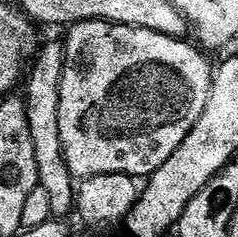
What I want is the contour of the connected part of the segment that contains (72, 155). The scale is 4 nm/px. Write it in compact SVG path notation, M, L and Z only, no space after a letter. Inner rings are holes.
M79 20L71 25L67 32L68 36L63 37L66 66L62 70L62 98L58 110L58 130L62 130L62 150L66 158L66 166L76 178L101 176L102 174L126 174L133 178L153 176L162 166L162 162L166 162L166 158L170 158L170 154L174 154L174 150L182 146L182 138L186 138L186 134L194 130L194 122L202 118L202 110L206 110L206 102L210 98L212 89L213 65L208 65L208 60L204 57L207 55L195 43L187 44L187 39L158 34L154 30L135 28L125 24L112 24L108 20Z

